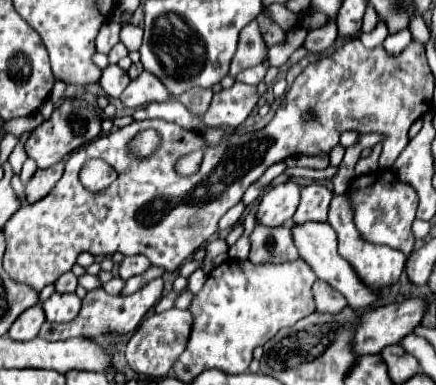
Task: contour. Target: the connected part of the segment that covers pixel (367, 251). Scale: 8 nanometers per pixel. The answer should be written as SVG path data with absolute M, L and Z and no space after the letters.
M339 194L331 200L329 224L337 232L337 238L339 238L339 254L351 262L351 266L357 272L357 276L361 278L361 282L371 286L371 290L381 290L381 288L387 288L399 280L399 276L405 268L405 260L407 260L405 254L401 254L399 250L393 250L389 246L375 246L375 244L363 242L359 238L355 224L353 224L353 210L349 208L349 202L345 202L343 194Z

